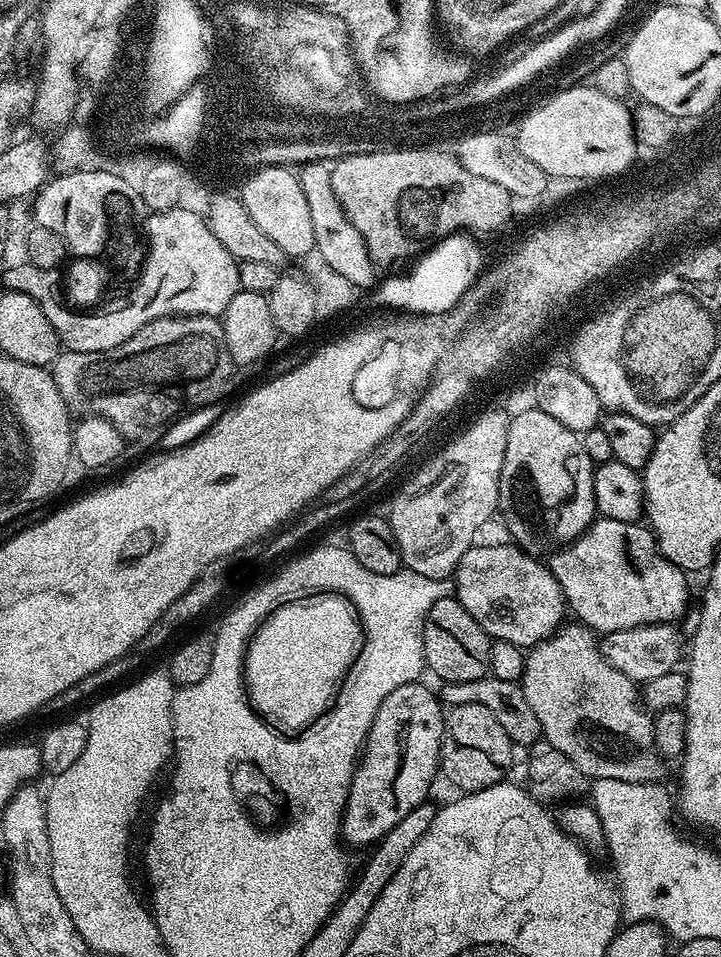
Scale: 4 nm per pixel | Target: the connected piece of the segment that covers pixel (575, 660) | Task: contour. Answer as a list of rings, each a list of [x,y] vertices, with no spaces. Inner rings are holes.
[[[568,622],[557,628],[554,635],[550,638],[546,638],[540,644],[532,645],[530,651],[524,658],[524,678],[522,687],[524,690],[524,697],[530,706],[530,710],[538,718],[543,739],[547,741],[551,747],[558,749],[562,754],[566,754],[566,758],[570,758],[570,761],[574,762],[574,765],[578,766],[578,769],[584,772],[585,775],[592,780],[600,778],[616,778],[623,782],[650,783],[661,779],[662,776],[660,775],[664,772],[665,761],[653,745],[653,717],[650,715],[649,709],[642,703],[642,696],[638,691],[637,681],[632,680],[626,674],[622,674],[622,670],[618,670],[603,654],[600,653],[597,633],[593,632],[591,628],[587,628],[587,626],[579,622]]]

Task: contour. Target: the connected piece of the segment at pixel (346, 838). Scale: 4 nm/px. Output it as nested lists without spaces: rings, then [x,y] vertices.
[[[413,682],[395,688],[380,703],[376,717],[372,719],[372,728],[359,757],[352,785],[348,788],[348,802],[344,806],[344,815],[340,822],[340,835],[345,845],[375,845],[390,829],[398,826],[398,822],[402,822],[402,818],[406,818],[410,810],[429,799],[430,789],[434,784],[432,775],[440,768],[440,743],[444,740],[446,712],[437,693],[435,696],[426,685],[420,683]]]

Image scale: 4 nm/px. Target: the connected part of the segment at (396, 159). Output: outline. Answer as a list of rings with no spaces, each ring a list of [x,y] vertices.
[[[396,146],[393,152],[356,150],[352,156],[341,156],[331,165],[334,194],[350,222],[362,234],[373,265],[400,264],[420,256],[447,236],[456,233],[496,232],[512,212],[513,197],[502,186],[469,176],[447,156],[425,153],[416,146]]]

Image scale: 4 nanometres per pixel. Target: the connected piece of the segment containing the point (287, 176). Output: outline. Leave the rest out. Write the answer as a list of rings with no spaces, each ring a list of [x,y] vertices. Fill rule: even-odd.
[[[266,167],[251,173],[252,177],[243,181],[246,188],[246,196],[243,199],[246,210],[250,214],[250,218],[254,218],[254,222],[266,234],[266,238],[278,242],[278,246],[284,252],[285,257],[304,256],[309,251],[315,249],[314,242],[314,225],[310,222],[310,206],[306,202],[306,194],[302,194],[302,186],[300,185],[299,175],[291,167]]]

